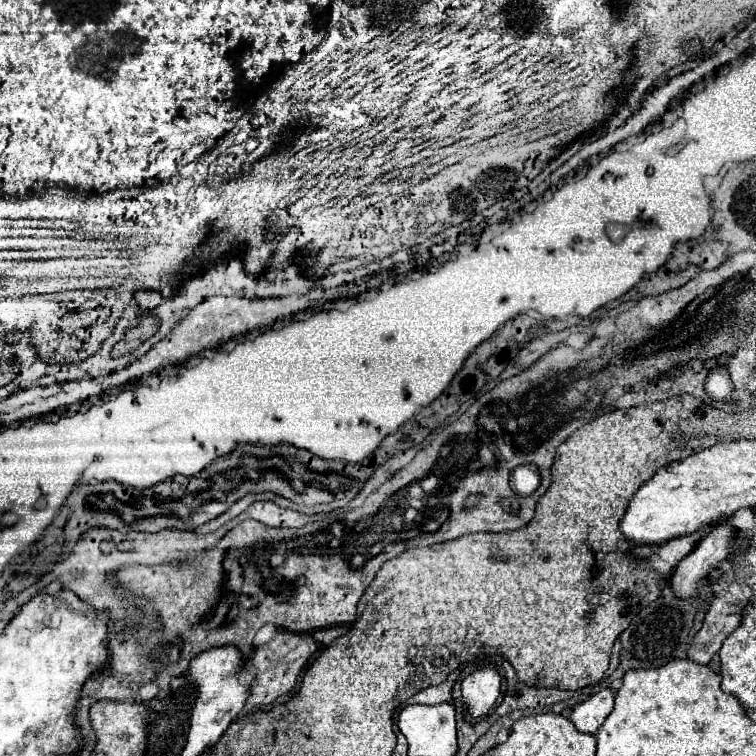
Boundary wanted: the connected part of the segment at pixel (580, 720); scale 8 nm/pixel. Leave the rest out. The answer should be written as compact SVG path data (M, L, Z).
M602 689L590 699L578 703L570 715L570 721L576 725L580 733L596 733L612 709L614 693L610 689Z

